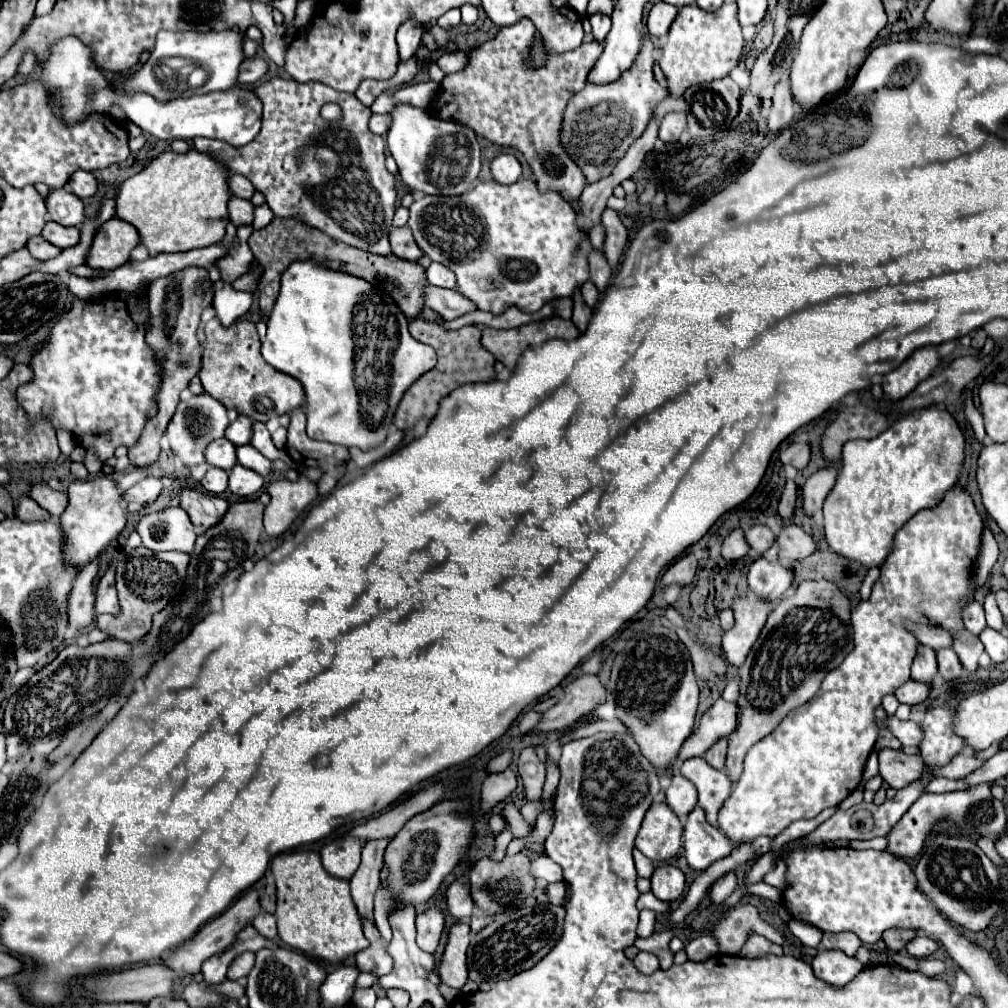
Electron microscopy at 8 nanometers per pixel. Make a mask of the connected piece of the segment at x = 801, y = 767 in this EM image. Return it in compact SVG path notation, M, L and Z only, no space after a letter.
M952 487L940 505L924 509L914 515L894 539L894 549L882 565L882 575L876 581L868 601L862 601L852 611L854 627L854 651L848 653L844 663L828 673L820 691L802 707L794 709L786 719L762 741L758 741L744 759L744 773L732 787L730 797L720 809L718 823L720 831L732 841L754 839L760 835L776 837L792 821L812 819L826 807L840 805L860 783L864 763L874 747L878 729L874 725L874 709L880 705L884 695L894 693L910 677L910 665L916 655L918 639L904 629L906 621L940 625L948 631L962 629L962 607L972 601L970 579L972 565L978 557L978 545L984 523L974 507L968 491Z

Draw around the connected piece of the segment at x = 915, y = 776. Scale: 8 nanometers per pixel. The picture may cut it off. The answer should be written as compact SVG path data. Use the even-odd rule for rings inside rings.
M882 749L878 753L878 765L880 777L892 789L908 787L910 783L922 779L922 773L926 771L922 755L904 755L892 749Z

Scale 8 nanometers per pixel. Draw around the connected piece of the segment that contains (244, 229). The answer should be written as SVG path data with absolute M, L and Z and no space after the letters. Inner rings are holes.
M250 225L238 227L236 235L238 235L240 245L234 251L228 251L226 255L216 261L221 273L221 279L224 279L226 283L234 283L238 277L242 277L248 271L250 261L254 259L252 251L248 247L248 237L252 235L252 227Z

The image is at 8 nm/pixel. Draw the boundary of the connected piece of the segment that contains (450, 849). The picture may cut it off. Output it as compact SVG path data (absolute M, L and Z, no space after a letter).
M444 801L434 805L432 809L414 815L392 839L384 853L384 861L390 867L390 877L386 885L380 885L374 897L374 923L382 933L384 941L390 943L392 931L388 925L388 909L396 903L426 903L444 877L456 867L458 859L466 853L468 843L472 841L472 823L474 817L468 811L470 801Z

